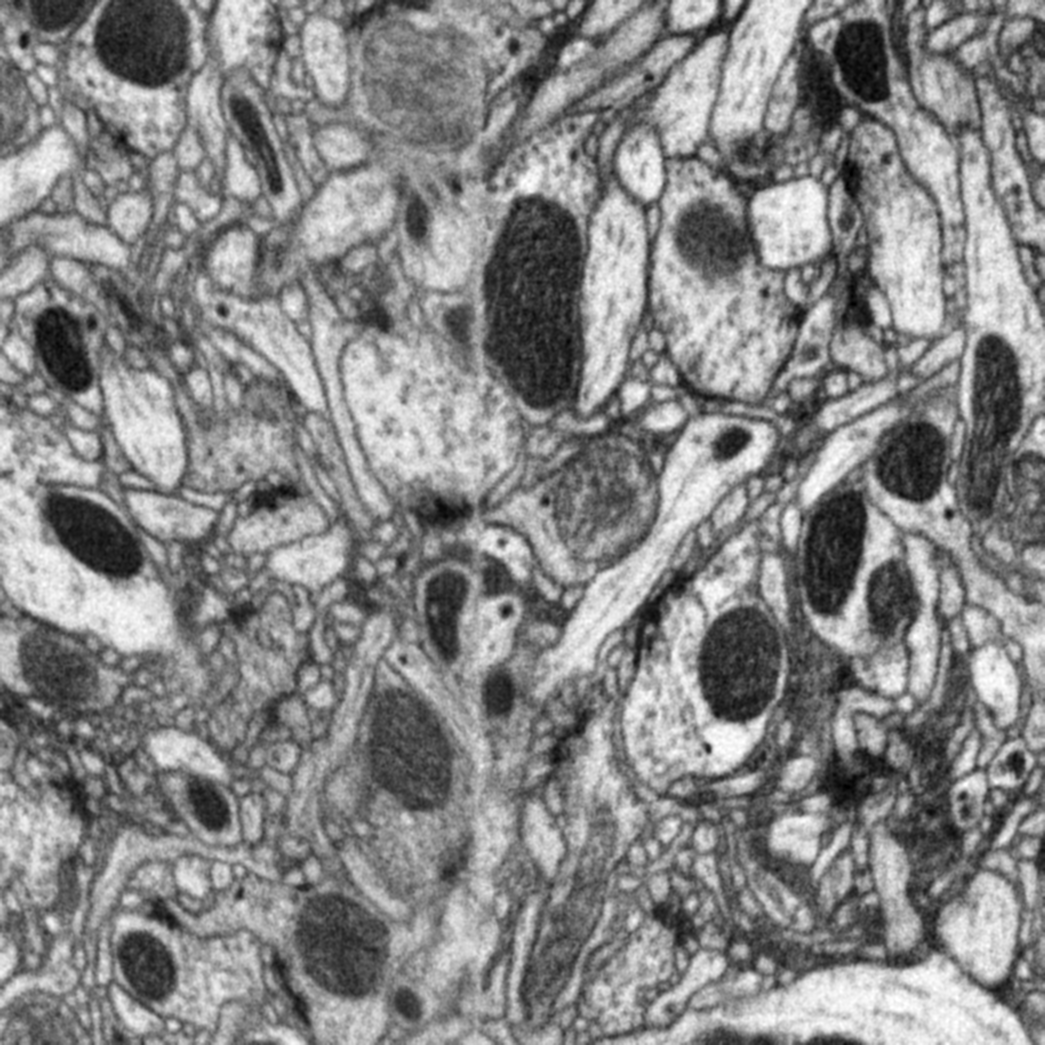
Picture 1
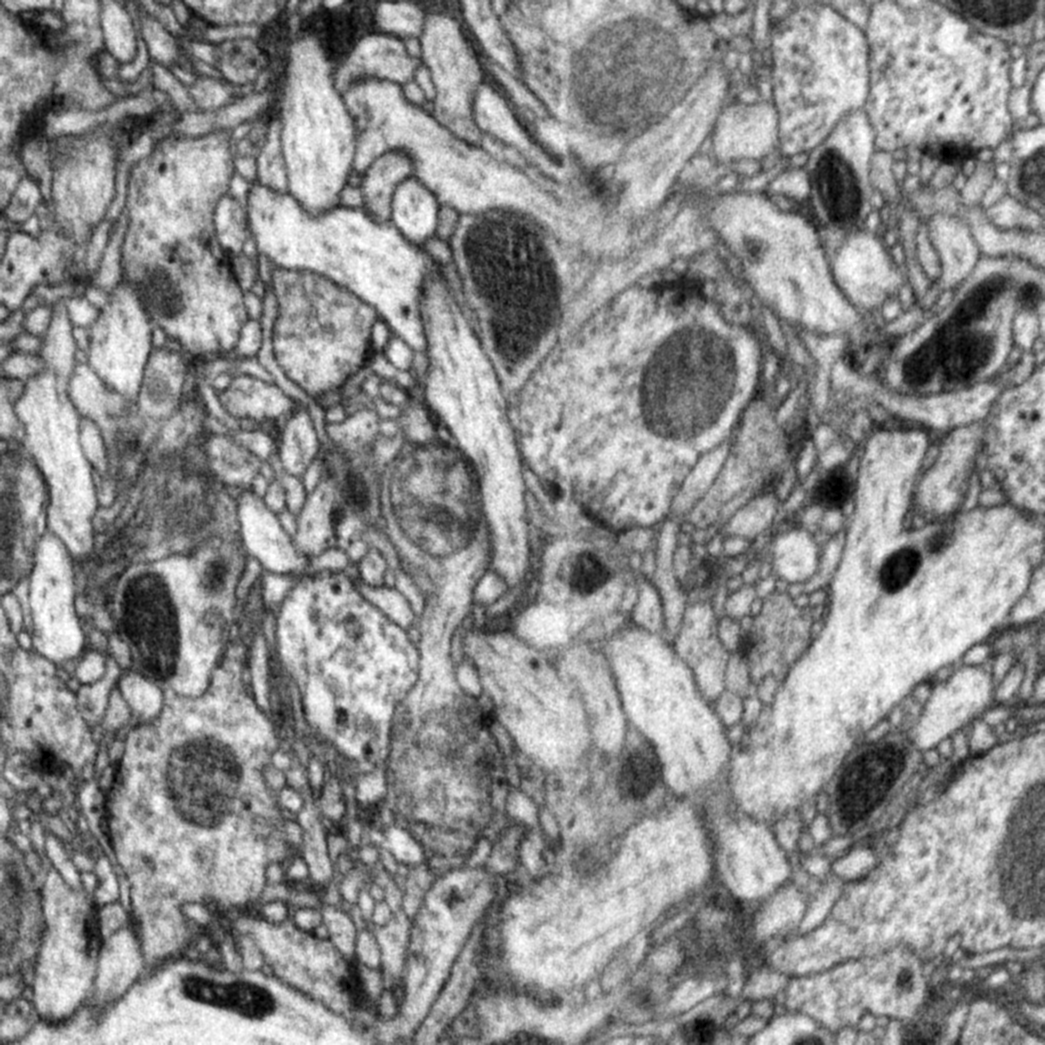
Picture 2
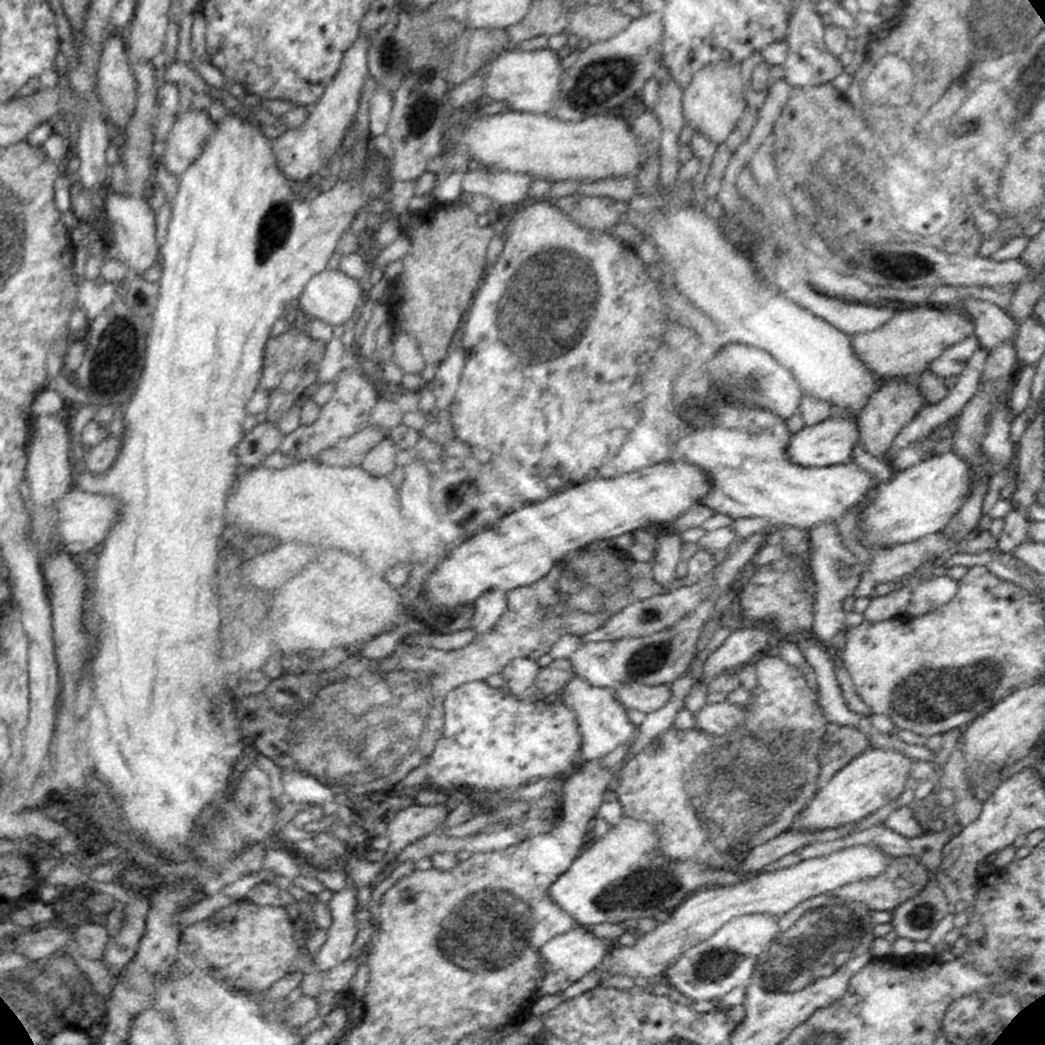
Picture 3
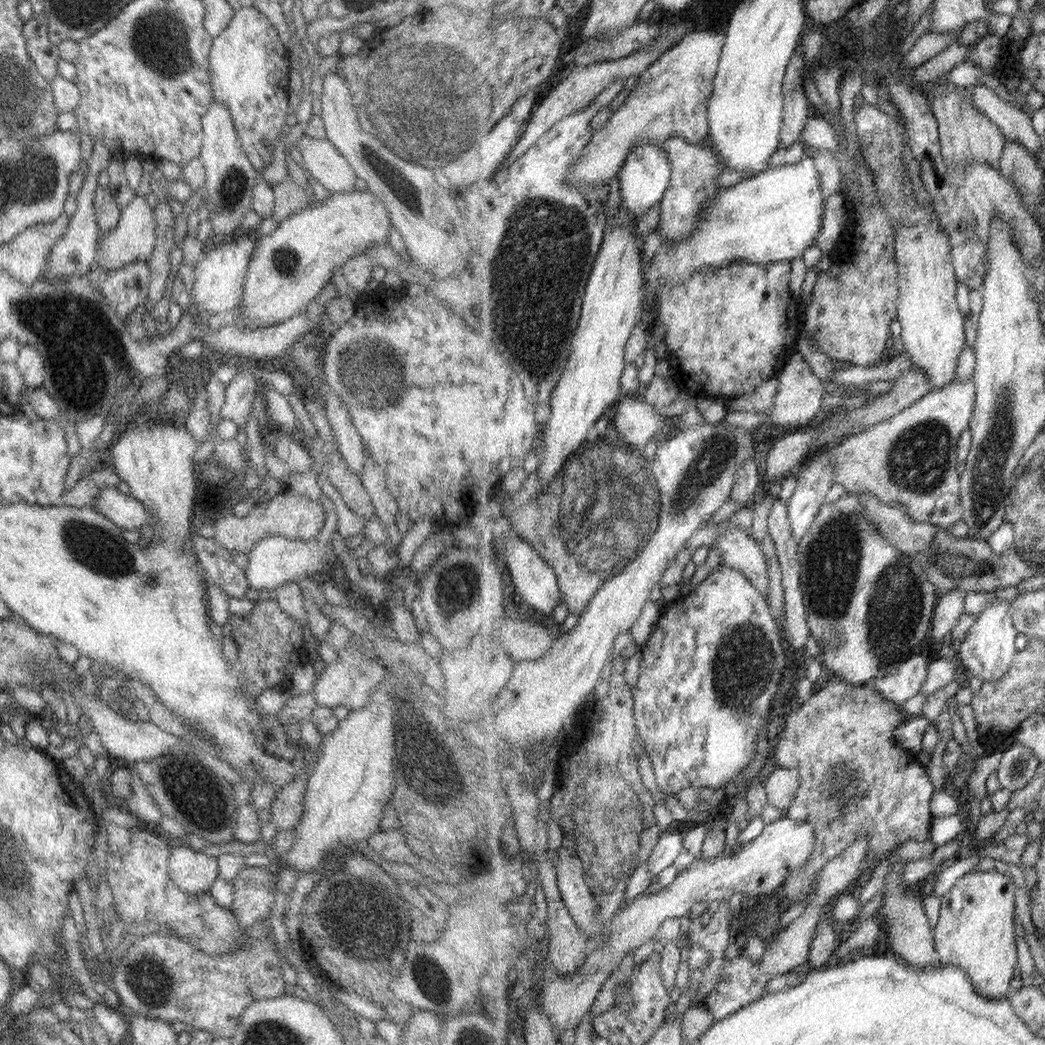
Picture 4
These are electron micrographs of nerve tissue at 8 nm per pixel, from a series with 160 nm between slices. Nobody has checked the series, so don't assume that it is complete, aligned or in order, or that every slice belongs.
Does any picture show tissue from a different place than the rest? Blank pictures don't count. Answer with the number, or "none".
none

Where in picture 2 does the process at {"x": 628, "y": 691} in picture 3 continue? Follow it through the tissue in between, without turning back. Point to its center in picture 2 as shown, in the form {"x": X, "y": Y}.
{"x": 293, "y": 490}

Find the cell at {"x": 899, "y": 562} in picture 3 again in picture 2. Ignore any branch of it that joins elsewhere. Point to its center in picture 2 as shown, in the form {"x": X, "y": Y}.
{"x": 269, "y": 171}

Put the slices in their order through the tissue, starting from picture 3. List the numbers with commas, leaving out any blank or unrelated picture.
3, 2, 4, 1

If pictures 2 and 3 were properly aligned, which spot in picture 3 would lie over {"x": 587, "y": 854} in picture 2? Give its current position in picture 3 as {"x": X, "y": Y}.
{"x": 210, "y": 652}

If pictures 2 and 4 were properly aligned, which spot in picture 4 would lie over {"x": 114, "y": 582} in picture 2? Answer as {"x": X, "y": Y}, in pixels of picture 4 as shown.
{"x": 935, "y": 581}

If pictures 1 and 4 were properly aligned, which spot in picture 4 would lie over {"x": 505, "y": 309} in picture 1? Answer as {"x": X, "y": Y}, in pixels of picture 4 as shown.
{"x": 511, "y": 301}

